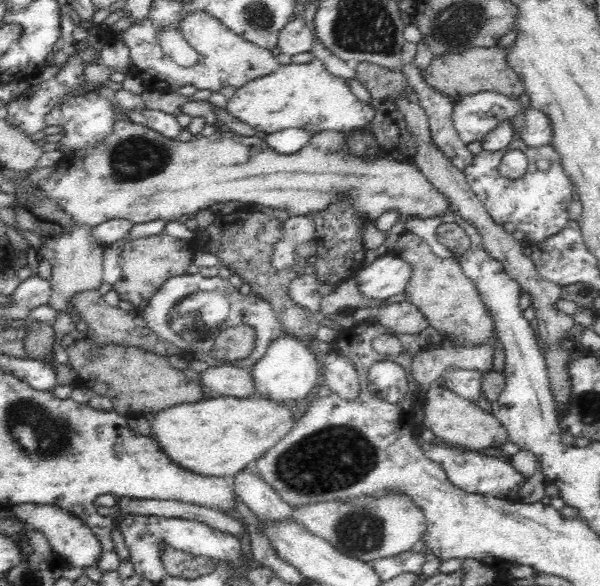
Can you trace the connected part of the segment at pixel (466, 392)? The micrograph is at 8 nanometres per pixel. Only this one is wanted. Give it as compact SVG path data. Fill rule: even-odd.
M451 368L443 373L442 379L444 379L446 387L452 392L458 393L458 395L466 400L476 402L478 398L483 396L481 393L482 378L489 372L480 373L476 370Z

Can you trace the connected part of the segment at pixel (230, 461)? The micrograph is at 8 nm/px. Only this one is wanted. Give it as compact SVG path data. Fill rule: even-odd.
M209 394L207 398L202 399L201 401L196 401L193 403L182 403L175 404L174 406L162 409L155 413L154 418L150 421L150 437L156 441L158 444L158 449L166 455L170 461L178 466L193 472L194 474L200 474L204 477L217 476L218 478L233 477L235 474L238 474L242 469L245 469L246 466L252 466L258 458L262 458L266 452L270 451L270 448L273 448L293 427L294 417L292 416L292 410L286 402L278 402L277 400L268 400L261 395L253 395L246 398L236 398L226 395L211 395Z

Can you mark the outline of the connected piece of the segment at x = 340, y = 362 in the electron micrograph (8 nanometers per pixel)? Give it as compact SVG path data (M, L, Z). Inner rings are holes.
M332 350L324 356L322 362L324 374L321 381L336 392L337 396L349 401L357 399L362 387L360 387L360 375L351 360Z

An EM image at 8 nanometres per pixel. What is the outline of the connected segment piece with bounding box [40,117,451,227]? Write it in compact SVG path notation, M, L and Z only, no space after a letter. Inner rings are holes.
M120 117L115 120L111 133L105 136L105 139L101 140L95 147L90 148L89 151L74 152L74 156L64 156L64 160L59 161L56 165L55 170L43 181L41 189L46 197L56 201L58 206L62 210L66 211L75 223L81 225L98 226L106 220L122 219L127 220L132 224L140 224L143 222L150 222L151 220L167 220L174 221L181 217L183 214L196 214L200 210L209 208L216 202L242 202L243 204L260 204L260 206L268 206L268 208L278 208L280 210L286 210L290 217L293 216L312 216L314 213L324 210L328 204L338 199L348 197L348 201L352 203L352 208L356 209L358 213L362 213L362 217L368 217L369 220L375 220L381 214L388 210L397 210L401 214L406 216L420 217L426 220L426 218L438 218L438 216L444 216L446 212L451 212L449 198L446 198L438 189L432 185L432 183L426 179L424 173L416 166L415 163L406 163L400 161L394 161L390 157L378 156L378 158L358 158L349 154L349 150L345 147L345 135L338 131L325 130L322 132L314 133L304 148L301 148L294 154L278 154L274 152L273 148L266 142L266 139L260 139L254 136L241 136L236 132L229 131L225 132L222 129L216 130L216 132L210 136L203 136L198 130L194 131L192 140L188 142L182 142L178 139L168 139L160 133L154 131L152 128L144 124L138 124L132 122L125 117Z

